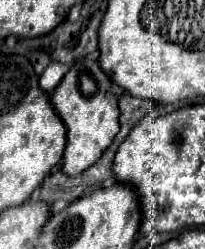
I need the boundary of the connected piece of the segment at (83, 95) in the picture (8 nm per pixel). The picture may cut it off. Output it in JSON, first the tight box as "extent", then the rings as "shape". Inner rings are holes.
{"extent":[50,58,120,176],"shape":[[[80,58],[76,60],[62,82],[52,92],[50,100],[66,126],[66,150],[64,150],[64,166],[62,170],[70,176],[76,176],[90,168],[98,156],[112,144],[114,136],[120,130],[118,124],[118,100],[110,90],[112,82],[108,80],[106,72],[100,68],[98,60]]]}

